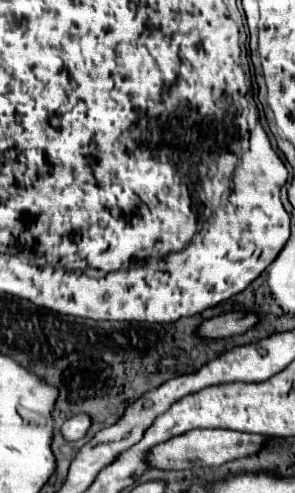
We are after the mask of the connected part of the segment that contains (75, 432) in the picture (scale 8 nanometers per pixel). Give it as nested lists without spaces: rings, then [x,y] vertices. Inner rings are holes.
[[[77,414],[77,416],[69,418],[69,420],[63,424],[61,432],[63,432],[63,436],[65,436],[67,440],[79,440],[79,438],[83,438],[83,436],[87,434],[89,428],[91,428],[91,418],[89,418],[89,414]]]

